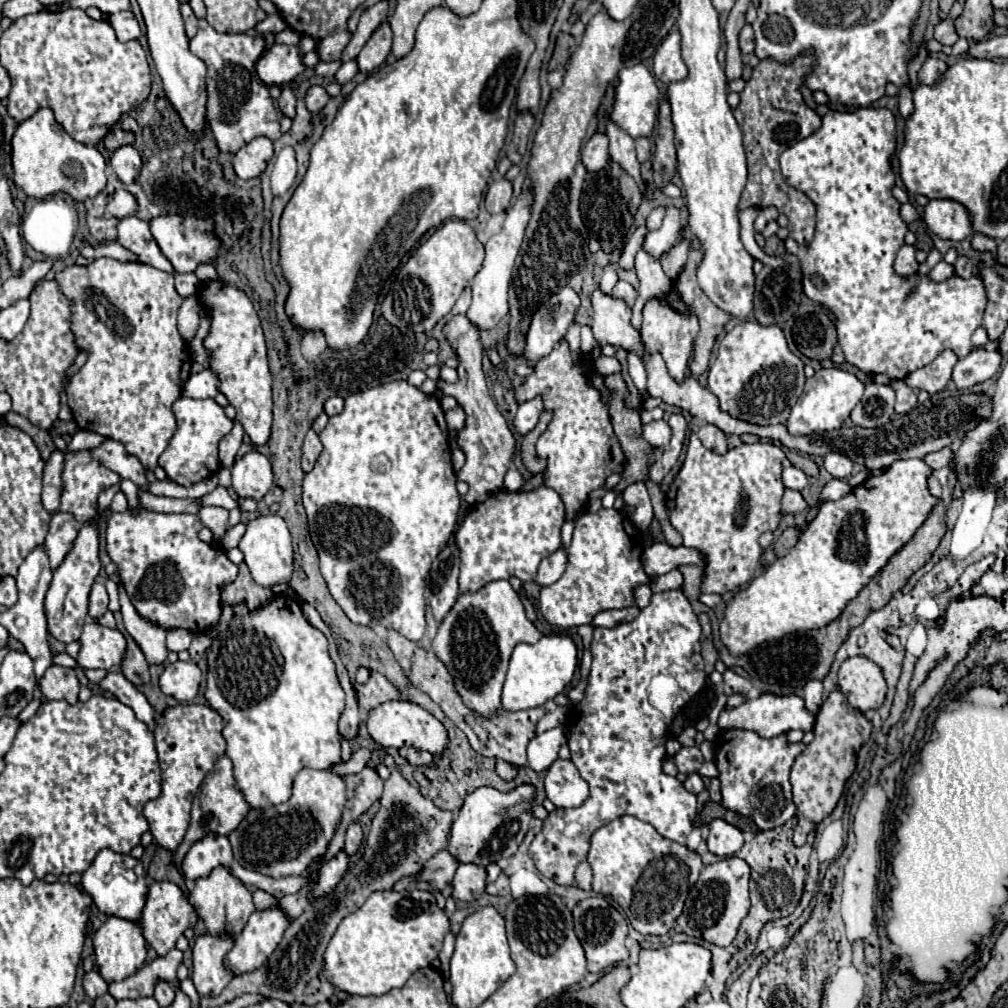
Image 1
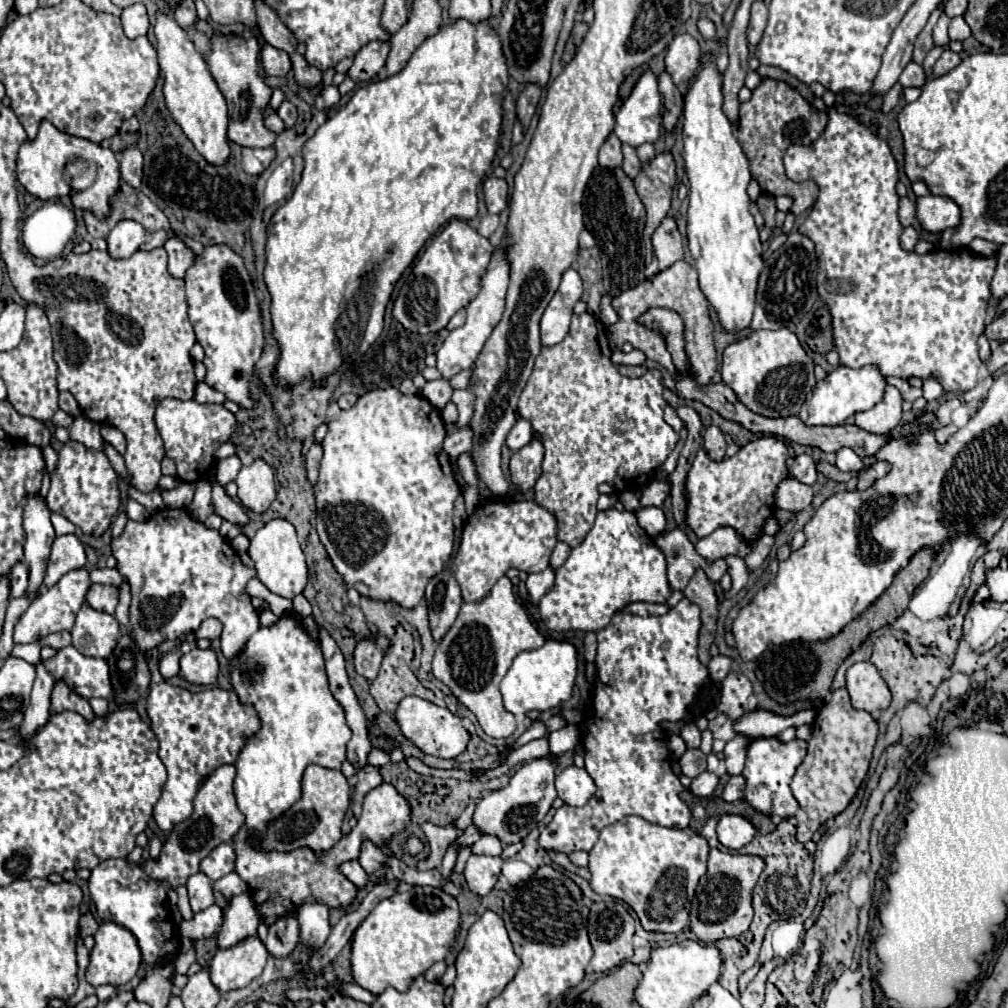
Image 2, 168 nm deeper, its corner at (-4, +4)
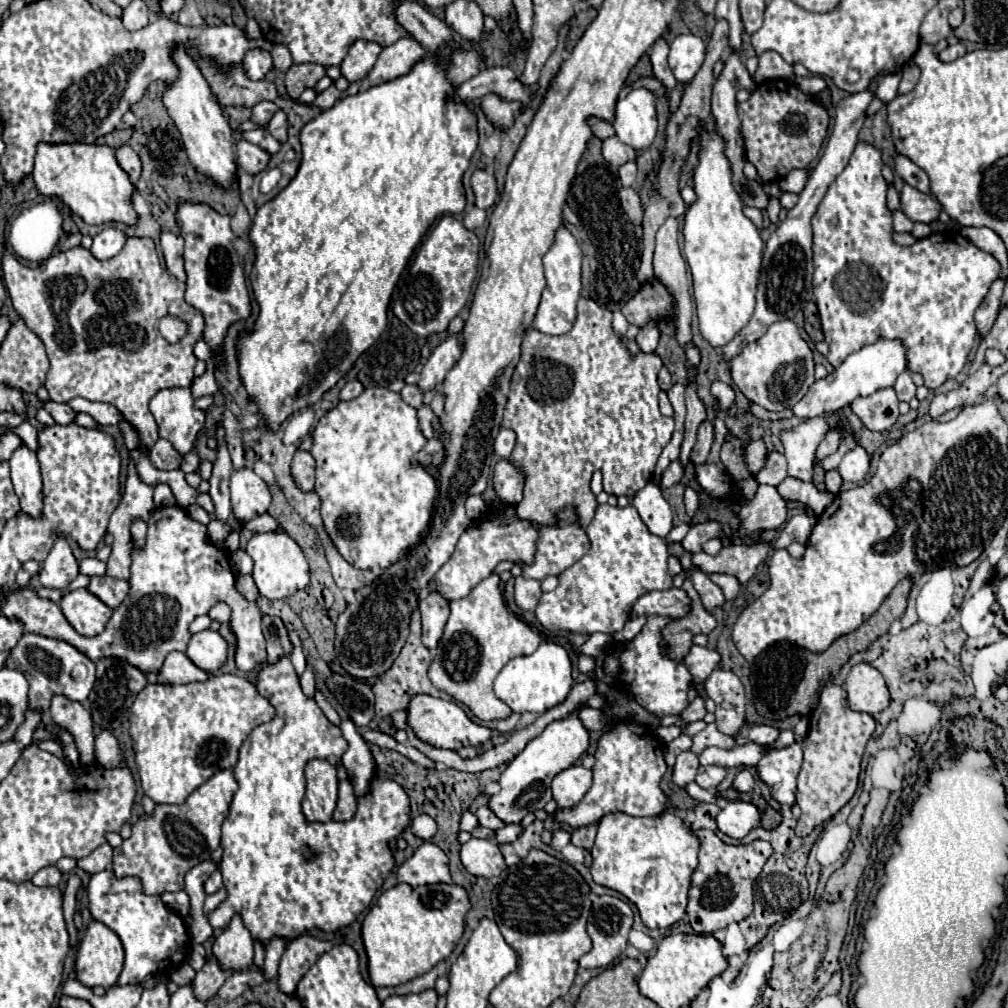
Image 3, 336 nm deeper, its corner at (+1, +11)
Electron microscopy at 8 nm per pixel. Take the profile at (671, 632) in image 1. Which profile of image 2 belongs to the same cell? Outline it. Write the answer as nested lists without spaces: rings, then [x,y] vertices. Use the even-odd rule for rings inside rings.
[[[681,598],[677,606],[669,608],[663,616],[631,616],[617,612],[605,630],[597,632],[597,676],[595,676],[595,698],[593,698],[593,714],[587,718],[587,728],[583,736],[583,758],[585,770],[593,776],[597,786],[595,794],[589,802],[581,808],[573,808],[563,804],[553,820],[545,826],[539,836],[539,846],[547,852],[563,852],[571,854],[577,850],[589,852],[597,842],[597,834],[621,820],[623,816],[635,814],[653,824],[665,828],[683,830],[691,822],[691,810],[681,800],[681,792],[687,788],[679,782],[679,778],[671,772],[671,752],[667,740],[663,740],[661,722],[677,722],[685,716],[687,706],[693,702],[695,694],[699,692],[701,684],[707,678],[707,668],[697,658],[697,642],[699,642],[699,628],[701,628],[701,610],[697,604]]]

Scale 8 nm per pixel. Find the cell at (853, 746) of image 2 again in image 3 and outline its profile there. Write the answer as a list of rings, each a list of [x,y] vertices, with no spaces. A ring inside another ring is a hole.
[[[826,685],[820,693],[820,703],[810,715],[808,737],[802,743],[804,765],[798,775],[796,803],[802,811],[796,835],[804,837],[814,827],[836,815],[854,795],[860,775],[860,759],[868,739],[874,733],[874,719],[868,713],[852,711],[846,703],[846,691],[838,685]]]

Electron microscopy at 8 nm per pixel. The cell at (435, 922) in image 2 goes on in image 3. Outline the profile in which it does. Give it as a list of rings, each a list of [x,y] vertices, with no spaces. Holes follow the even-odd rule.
[[[398,883],[396,887],[384,891],[376,905],[368,911],[362,923],[362,939],[368,953],[368,969],[370,981],[374,987],[396,987],[408,983],[410,979],[428,973],[440,961],[446,961],[458,941],[464,935],[466,927],[466,913],[470,911],[470,899],[462,885],[456,883],[436,883],[436,885],[422,885],[412,889],[406,883]]]

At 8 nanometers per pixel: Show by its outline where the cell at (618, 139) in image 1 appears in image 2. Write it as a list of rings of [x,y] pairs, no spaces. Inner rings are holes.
[[[623,144],[623,166],[621,168],[625,170],[625,174],[629,178],[635,178],[637,172],[641,170],[641,162],[637,158],[637,150],[633,146],[629,146],[629,144]]]

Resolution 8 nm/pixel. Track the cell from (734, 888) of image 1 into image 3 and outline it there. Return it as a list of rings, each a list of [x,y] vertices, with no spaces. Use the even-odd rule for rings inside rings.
[[[696,829],[694,835],[700,841],[700,863],[692,875],[690,901],[686,909],[688,921],[696,933],[714,933],[752,913],[752,887],[756,877],[762,873],[764,863],[772,855],[772,845],[760,839],[748,845],[726,845],[710,829]]]

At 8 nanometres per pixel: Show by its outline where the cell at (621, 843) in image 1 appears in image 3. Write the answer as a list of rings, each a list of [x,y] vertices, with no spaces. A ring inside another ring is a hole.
[[[620,811],[600,819],[592,847],[592,877],[628,897],[650,929],[664,929],[686,917],[690,877],[698,867],[698,839],[688,825],[672,813],[660,817],[632,817]]]

